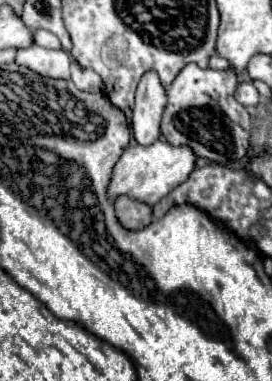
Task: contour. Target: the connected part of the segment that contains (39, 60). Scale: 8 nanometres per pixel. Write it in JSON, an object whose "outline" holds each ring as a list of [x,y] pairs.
{"outline":[[[32,45],[18,51],[16,63],[50,79],[70,79],[70,55],[64,51],[48,51]]]}

